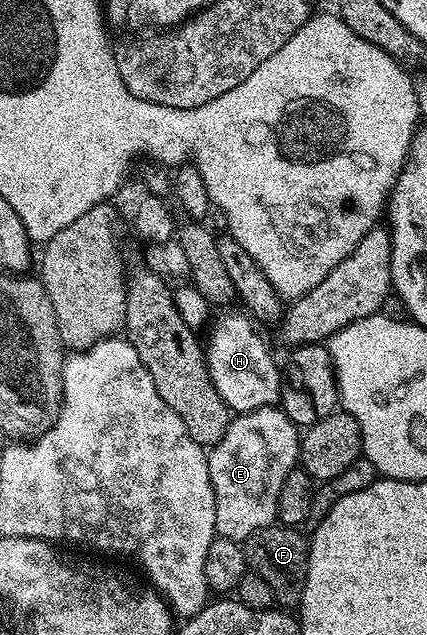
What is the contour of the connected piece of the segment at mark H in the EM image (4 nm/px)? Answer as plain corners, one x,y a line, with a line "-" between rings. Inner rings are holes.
229,312
218,313
221,315
212,319
207,330
209,342
207,338
203,346
205,363
219,396
234,415
246,414
264,406
277,406
281,400
283,377
279,362
273,359
264,340
257,335
258,327
251,321
248,313
225,313

